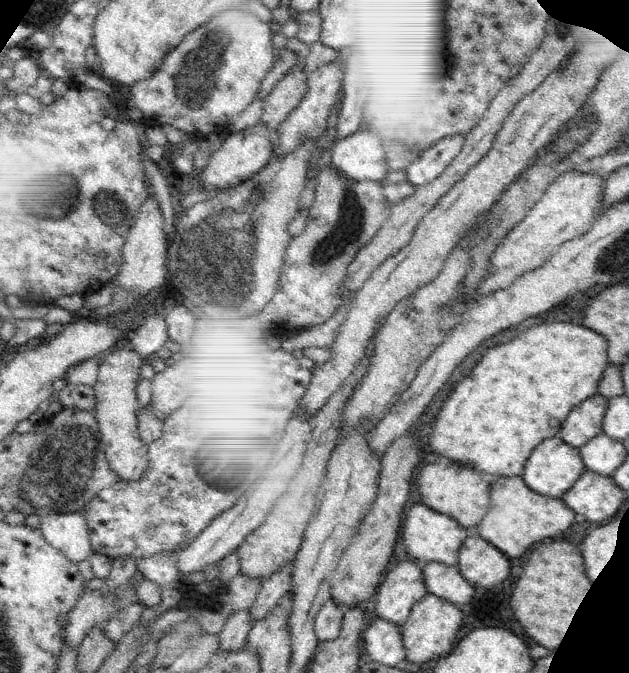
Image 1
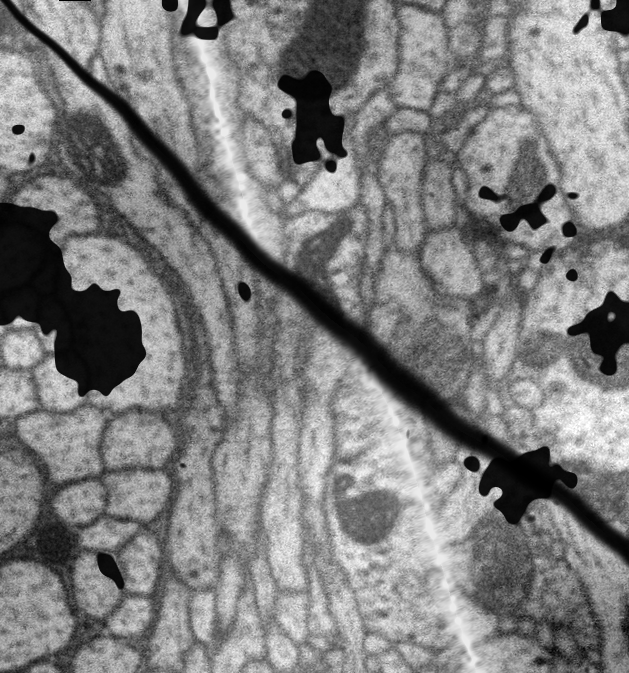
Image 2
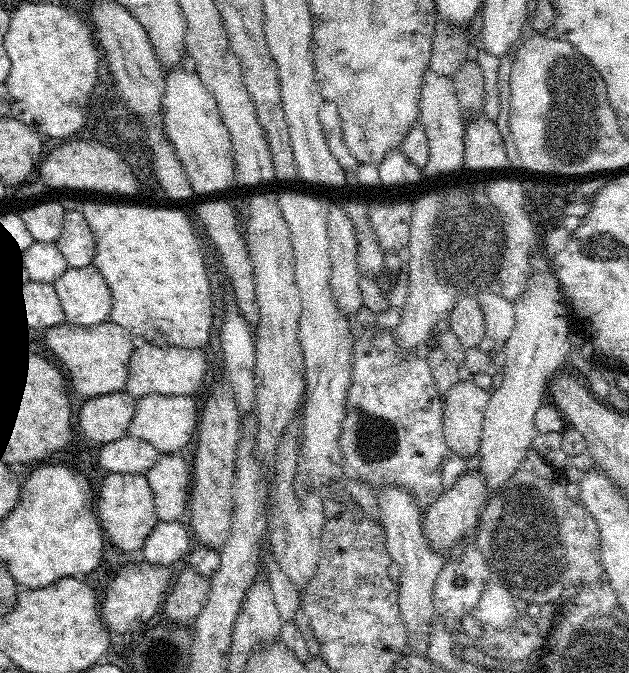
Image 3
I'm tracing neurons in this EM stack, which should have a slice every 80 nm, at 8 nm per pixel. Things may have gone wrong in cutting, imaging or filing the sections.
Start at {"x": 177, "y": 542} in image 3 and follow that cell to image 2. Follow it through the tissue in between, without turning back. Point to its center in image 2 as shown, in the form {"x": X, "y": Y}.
{"x": 135, "y": 616}

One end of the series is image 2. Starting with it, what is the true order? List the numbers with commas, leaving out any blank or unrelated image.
2, 1, 3

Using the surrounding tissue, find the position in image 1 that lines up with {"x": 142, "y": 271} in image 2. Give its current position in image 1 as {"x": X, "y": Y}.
{"x": 532, "y": 338}

